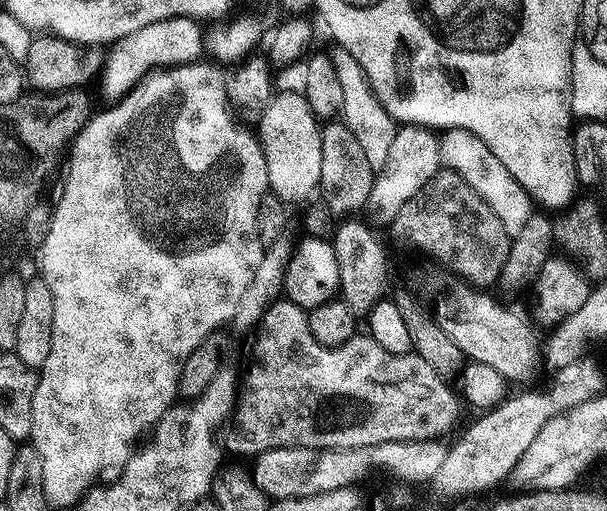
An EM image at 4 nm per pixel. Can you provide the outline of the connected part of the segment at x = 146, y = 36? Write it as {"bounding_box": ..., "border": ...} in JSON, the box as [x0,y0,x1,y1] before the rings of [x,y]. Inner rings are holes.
{"bounding_box":[98,17,206,102],"border":[[[190,17],[166,18],[165,21],[153,22],[148,26],[143,26],[143,28],[141,28],[140,30],[135,30],[134,33],[126,34],[125,37],[122,37],[120,40],[117,40],[115,43],[113,43],[111,47],[107,49],[103,67],[98,73],[98,81],[100,80],[100,92],[102,95],[105,96],[106,99],[108,99],[105,101],[115,102],[117,100],[121,100],[121,98],[124,97],[124,95],[126,95],[126,93],[128,93],[131,88],[136,87],[137,82],[139,82],[143,76],[148,75],[149,72],[155,72],[157,68],[173,68],[174,66],[178,66],[179,64],[190,64],[199,61],[201,59],[202,53],[205,51],[206,48],[206,40],[205,37],[202,35],[202,28],[200,32],[199,26],[200,24],[197,23],[195,19],[192,19]]]}

